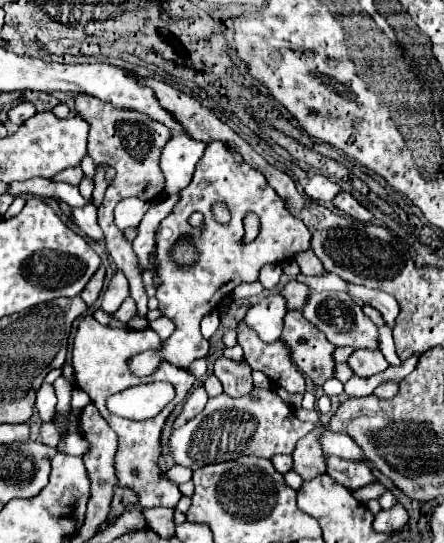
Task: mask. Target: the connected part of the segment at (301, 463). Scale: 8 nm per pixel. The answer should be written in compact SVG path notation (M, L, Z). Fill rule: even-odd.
M316 427L314 431L310 431L310 435L302 437L302 439L296 443L296 449L294 449L294 453L292 453L294 471L296 471L302 479L314 479L314 475L320 475L320 473L326 471L324 453L322 453L322 449L320 449L318 443L316 443L318 429L322 429L322 427Z

